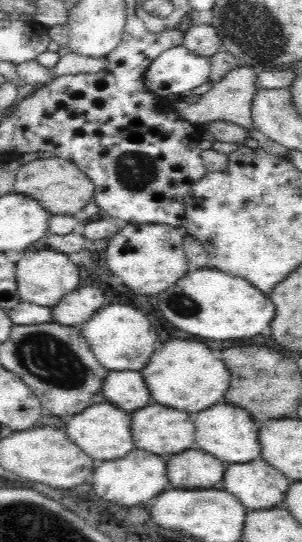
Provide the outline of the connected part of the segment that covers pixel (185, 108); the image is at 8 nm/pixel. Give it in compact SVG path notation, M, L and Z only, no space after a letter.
M241 66L240 68L232 69L228 71L214 86L204 94L200 95L200 100L196 103L190 104L182 100L173 103L171 107L188 122L204 128L212 121L226 121L235 125L238 125L250 132L252 129L256 129L254 119L252 118L252 101L256 94L257 88L254 86L256 82L256 72L252 67Z

